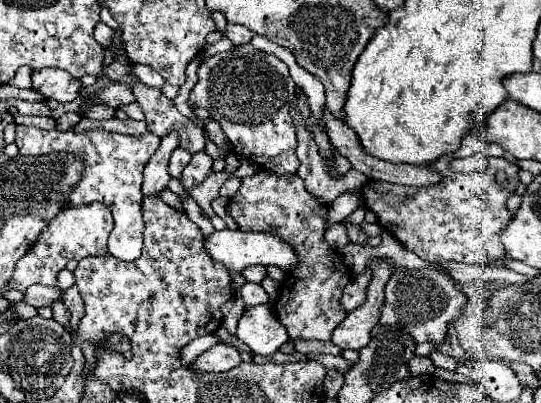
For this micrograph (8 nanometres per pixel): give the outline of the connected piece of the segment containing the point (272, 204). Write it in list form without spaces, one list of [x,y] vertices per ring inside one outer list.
[[[259,170],[251,178],[243,178],[239,192],[229,202],[229,214],[245,232],[271,232],[287,242],[297,254],[297,266],[289,270],[287,280],[281,286],[281,296],[275,302],[277,320],[287,328],[293,340],[331,340],[331,332],[343,322],[347,312],[339,304],[343,288],[351,276],[337,254],[325,242],[327,206],[321,206],[313,194],[309,194],[297,174],[277,174],[271,170]]]

